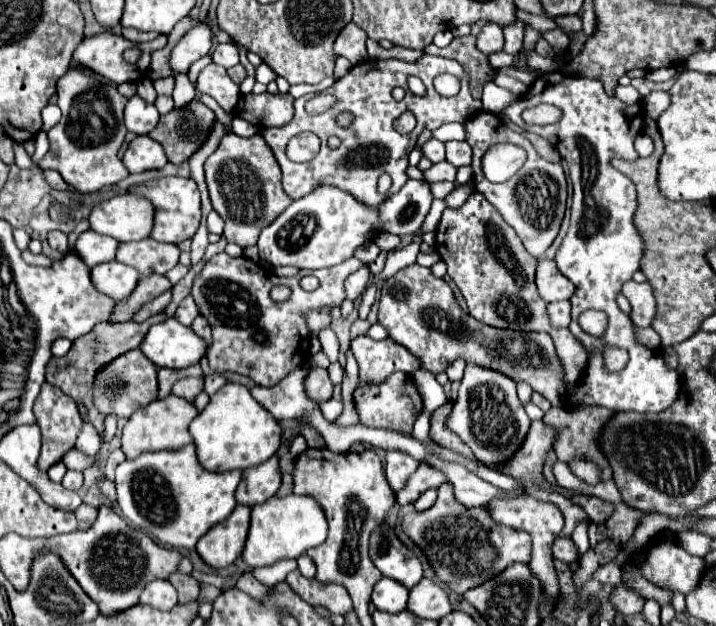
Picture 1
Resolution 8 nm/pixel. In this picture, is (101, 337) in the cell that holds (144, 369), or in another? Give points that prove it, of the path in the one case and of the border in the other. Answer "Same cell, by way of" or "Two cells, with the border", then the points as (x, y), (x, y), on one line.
Two cells, with the border (94, 400), (94, 384), (97, 375), (102, 370), (105, 370), (106, 366), (109, 366), (115, 359), (122, 357), (122, 354), (140, 347)

